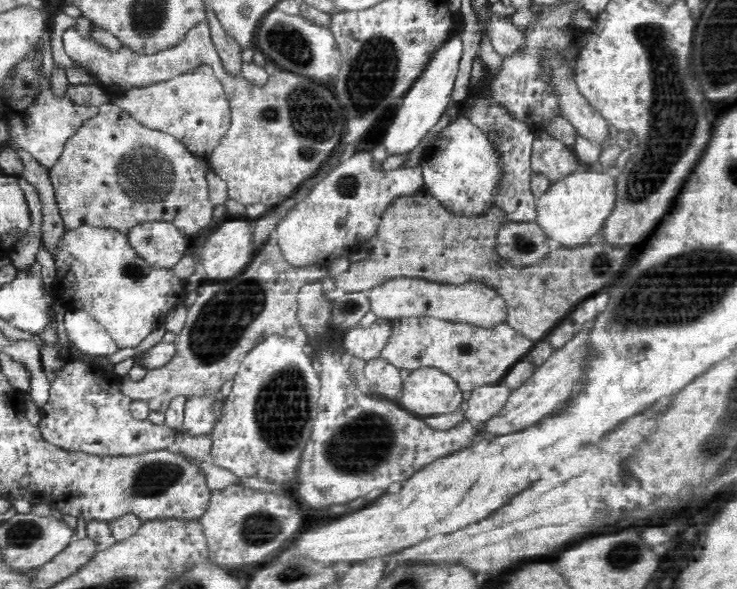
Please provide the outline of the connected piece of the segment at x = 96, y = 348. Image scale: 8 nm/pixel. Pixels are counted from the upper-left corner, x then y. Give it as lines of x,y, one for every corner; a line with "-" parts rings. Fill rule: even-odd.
70,311
64,318
66,335
79,351
92,356
114,356
120,352
107,330
85,311

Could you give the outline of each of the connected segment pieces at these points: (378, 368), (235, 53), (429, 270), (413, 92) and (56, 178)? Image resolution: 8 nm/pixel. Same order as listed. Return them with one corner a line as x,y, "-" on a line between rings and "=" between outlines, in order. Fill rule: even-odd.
382,357
366,362
365,375
368,382
380,395
396,399
402,394
404,381
400,377
400,369
=
209,10
207,22
210,24
210,29
212,29
212,39
214,39
216,50
220,53
220,57
222,57
227,70
235,76
240,76
240,66
243,63
240,53
243,51
243,48
238,46
238,43
231,36
226,34
222,25
219,24
=
427,189
422,190
420,193
416,194
416,196
400,198
400,200
398,200
398,202
396,202
396,204
390,208
390,210
388,210
388,216
382,220
382,230
380,230
380,234
374,238
374,258
372,258
372,262
360,262
360,264
354,264
354,266
350,265
350,269
347,272
336,275
334,280
336,295
344,293
366,293
370,290
376,289
378,286
384,285
386,282
396,281
400,278
414,279
414,281
427,281
432,283
432,285
445,285
448,287
466,287
471,283
475,283
476,285
482,285
482,287
486,287
486,289
490,289
494,291
494,293
498,294
498,297
500,297
500,299
504,301
504,305
506,305
506,322
514,330
516,330
516,333
526,336
529,340
532,340
536,344
538,341
545,340
546,337
551,334
551,330
554,330
554,328
560,325
564,320
568,319
569,314
572,313
579,305
582,305
582,302
585,302
589,297
593,297
595,293
605,289
604,284
614,282
614,280
618,278
618,274
620,274
620,266
624,266
624,262
626,262
628,254
632,252
632,250
630,250
630,246
618,246
605,240
601,243
589,243
588,245
577,248
556,248
556,250
549,251
549,253
546,254
544,258
541,258
538,262
522,267
515,265
508,259
504,259
498,254
497,251
497,238
495,236
497,235
498,229
508,221
509,220
506,218
506,215
501,211
501,209
494,206
482,213
470,213
467,215
458,213
458,211
451,211
450,209
446,208
444,204
442,204
442,201
438,200
438,198
432,195
432,191
=
457,31
434,54
430,64
426,66
425,74
418,78
418,82
412,86
409,94
406,94
398,118
395,118
385,134
378,138
377,142
384,144
389,154
409,153
416,146
420,146
432,128
436,128
440,124
440,120
444,118
446,110
452,104
462,58
464,58
464,35
=
108,102
98,114
85,120
66,141
62,154
48,168
58,207
67,229
82,226
128,232
150,222
170,222
186,235
198,236
214,222
214,207
210,204
208,176
214,172
208,162
196,157
175,136
142,126
124,109

